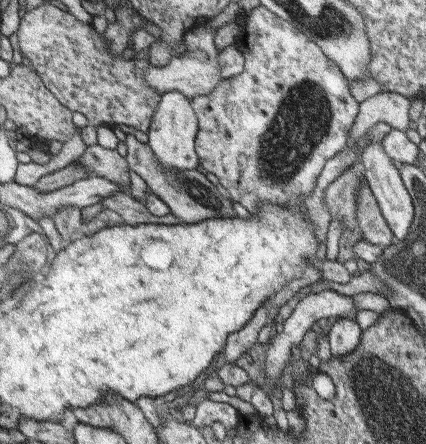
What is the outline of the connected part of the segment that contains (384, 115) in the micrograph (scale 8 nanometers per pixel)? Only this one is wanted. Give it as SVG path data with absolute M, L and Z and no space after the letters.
M382 90L377 94L365 98L359 103L357 121L353 125L351 144L356 144L371 126L384 122L394 129L405 132L410 127L408 118L410 101L399 91Z

